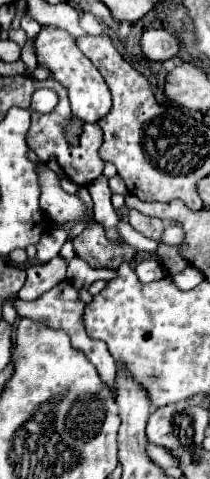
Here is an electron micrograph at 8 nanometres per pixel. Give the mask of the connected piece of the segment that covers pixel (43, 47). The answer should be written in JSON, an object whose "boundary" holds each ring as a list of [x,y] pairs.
{"boundary":[[[45,25],[41,27],[41,33],[33,43],[35,43],[37,63],[45,65],[51,71],[51,77],[67,87],[71,109],[77,119],[85,123],[97,123],[101,117],[105,117],[105,113],[109,113],[113,103],[109,87],[105,85],[97,67],[77,49],[75,37],[71,37],[65,29],[59,29],[55,25]]]}

